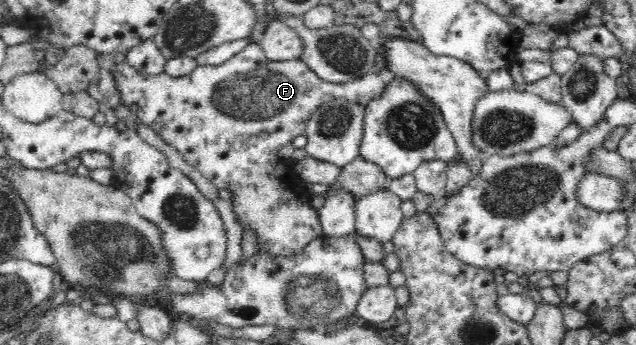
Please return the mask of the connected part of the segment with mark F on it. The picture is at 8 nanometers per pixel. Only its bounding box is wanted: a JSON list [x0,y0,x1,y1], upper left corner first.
[111,43,386,257]

